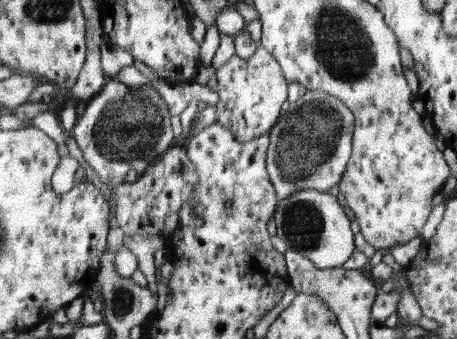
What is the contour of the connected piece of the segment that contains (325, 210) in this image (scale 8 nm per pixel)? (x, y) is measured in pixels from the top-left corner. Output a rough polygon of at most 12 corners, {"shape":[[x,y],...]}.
{"shape":[[340,195],[280,200],[277,234],[324,270],[356,252]]}

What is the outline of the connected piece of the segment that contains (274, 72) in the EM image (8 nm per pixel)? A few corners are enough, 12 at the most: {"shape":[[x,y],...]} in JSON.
{"shape":[[263,45],[216,71],[218,123],[239,142],[270,133],[290,82]]}

